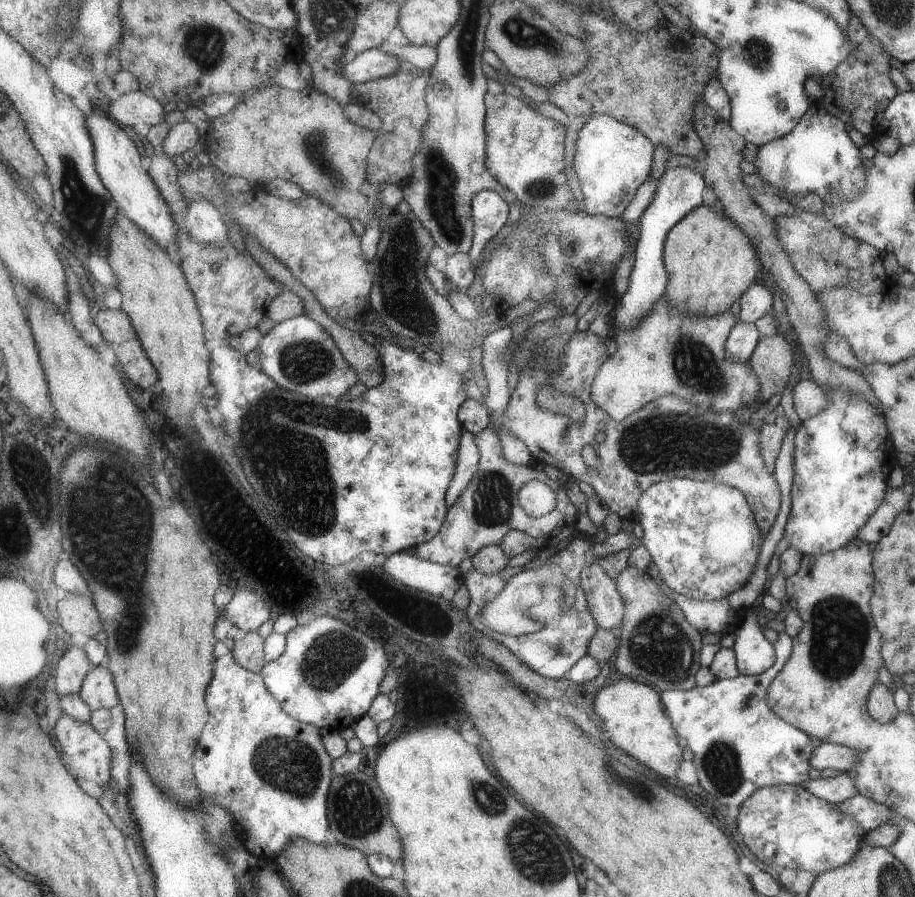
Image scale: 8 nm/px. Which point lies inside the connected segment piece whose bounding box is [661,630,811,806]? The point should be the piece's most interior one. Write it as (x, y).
(740, 745)

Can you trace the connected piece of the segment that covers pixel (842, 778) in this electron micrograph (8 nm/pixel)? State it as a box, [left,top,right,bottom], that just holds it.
[801,773,858,805]

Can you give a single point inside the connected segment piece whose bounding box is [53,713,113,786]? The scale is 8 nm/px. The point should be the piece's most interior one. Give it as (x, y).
(90, 752)

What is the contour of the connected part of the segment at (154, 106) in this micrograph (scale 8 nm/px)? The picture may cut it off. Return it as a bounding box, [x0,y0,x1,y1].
[106,90,168,127]

